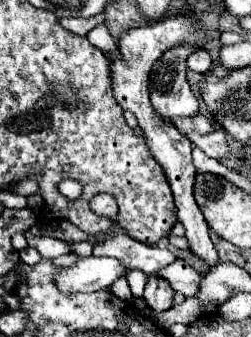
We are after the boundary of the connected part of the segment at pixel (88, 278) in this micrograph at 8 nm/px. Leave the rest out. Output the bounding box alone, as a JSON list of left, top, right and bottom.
[55,256,125,292]

